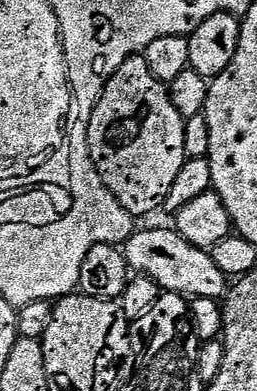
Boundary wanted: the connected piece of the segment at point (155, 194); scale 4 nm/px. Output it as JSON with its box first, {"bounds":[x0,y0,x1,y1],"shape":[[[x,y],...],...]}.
{"bounds":[86,58,186,217],"shape":[[[145,58],[126,59],[107,79],[90,114],[86,140],[90,146],[90,160],[94,162],[94,168],[128,214],[141,217],[165,204],[168,189],[172,189],[172,181],[176,181],[180,169],[186,164],[185,125],[186,120],[182,118],[176,105],[172,105],[169,86],[161,83],[152,69],[148,69]]]}

